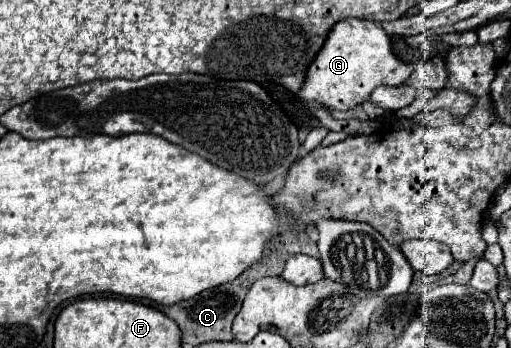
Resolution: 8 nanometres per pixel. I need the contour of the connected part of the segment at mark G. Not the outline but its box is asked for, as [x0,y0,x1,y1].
[299,18,415,110]

